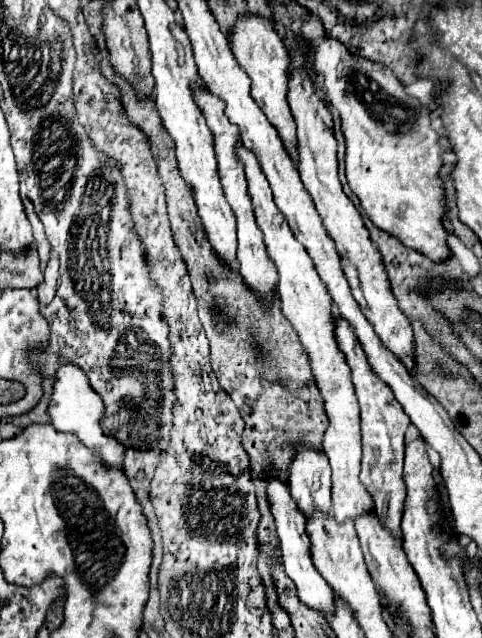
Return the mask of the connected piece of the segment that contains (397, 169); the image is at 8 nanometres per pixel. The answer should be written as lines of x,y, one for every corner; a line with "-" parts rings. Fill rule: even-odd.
302,16
302,38
306,36
310,36
310,48
314,52
314,70
324,76
326,100
342,118
342,132
346,138
346,180
350,190
358,196
362,210
376,228
402,240
402,244
424,254
432,262
448,260
452,254
446,244
448,232
444,228
448,208
444,182
440,178
446,146
440,144
440,134
430,126
432,110
420,104
418,98
406,94
404,84
394,76
394,72
390,72
390,68
350,56
338,40
326,40
326,36
322,36
322,24
318,24
318,20
306,20
306,16

